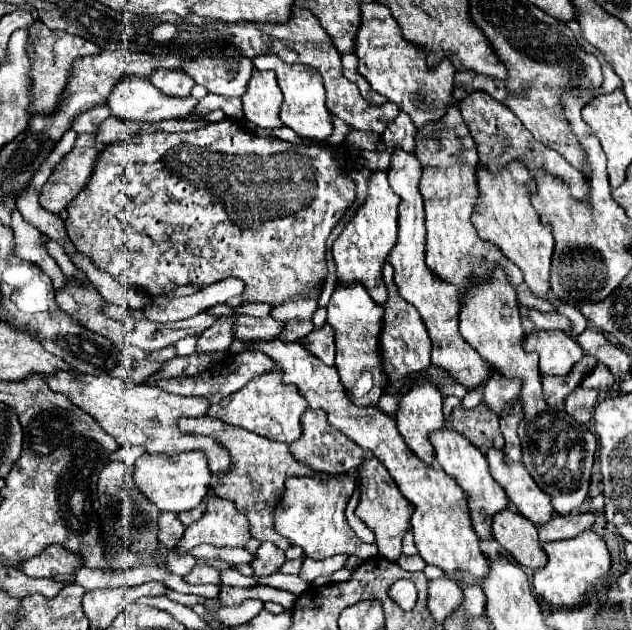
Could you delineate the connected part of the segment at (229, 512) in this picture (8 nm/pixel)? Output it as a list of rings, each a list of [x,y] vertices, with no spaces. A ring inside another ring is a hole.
[[[209,496],[203,516],[193,522],[177,544],[179,554],[187,554],[201,542],[215,546],[241,546],[251,538],[247,518],[225,498]]]

